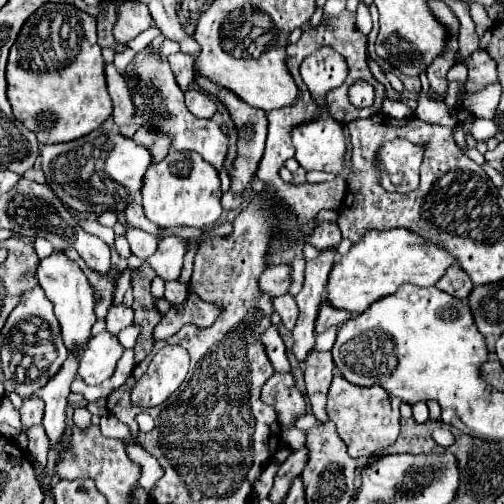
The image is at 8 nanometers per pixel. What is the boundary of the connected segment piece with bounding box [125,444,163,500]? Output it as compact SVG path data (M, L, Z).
M125 444L125 452L127 456L131 458L131 462L135 462L139 468L141 468L141 478L139 478L139 484L145 486L147 494L151 500L151 492L153 491L153 484L161 478L163 470L159 466L159 462L149 454L145 452L141 446L137 444Z

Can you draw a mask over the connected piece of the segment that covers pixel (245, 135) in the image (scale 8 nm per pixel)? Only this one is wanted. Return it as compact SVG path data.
M197 78L197 84L219 98L219 102L229 110L229 116L231 120L235 122L235 128L237 128L237 158L233 162L233 168L231 168L231 188L227 194L223 194L223 208L225 210L235 210L241 206L243 202L243 194L247 190L247 186L251 184L251 180L255 178L255 172L259 168L259 162L263 158L263 150L265 150L265 138L267 138L267 116L263 110L257 110L253 106L247 106L245 102L241 102L241 98L237 98L231 90L223 90L221 86L209 82L207 78Z

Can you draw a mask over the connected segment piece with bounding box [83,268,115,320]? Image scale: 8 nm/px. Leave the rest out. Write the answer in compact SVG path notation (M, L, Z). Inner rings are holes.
M85 268L83 270L87 274L87 280L91 282L91 286L95 288L95 296L97 296L97 304L95 304L95 314L99 320L103 320L107 316L107 310L111 308L113 302L113 290L115 290L115 280L107 278L107 276L99 276L97 272Z

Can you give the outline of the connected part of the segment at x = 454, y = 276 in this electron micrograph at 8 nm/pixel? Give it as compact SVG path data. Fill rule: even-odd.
M449 266L447 272L443 274L441 282L435 284L439 290L455 296L455 298L467 298L469 290L473 288L473 284L469 282L469 276L459 268L459 266Z

